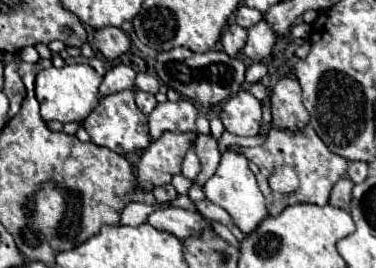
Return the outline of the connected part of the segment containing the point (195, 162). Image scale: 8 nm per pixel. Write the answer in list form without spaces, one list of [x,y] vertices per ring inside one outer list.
[[[190,148],[188,154],[186,154],[186,158],[184,158],[184,164],[182,164],[182,176],[186,176],[188,180],[194,182],[196,176],[198,176],[198,172],[200,172],[200,160],[196,156],[196,150]]]

